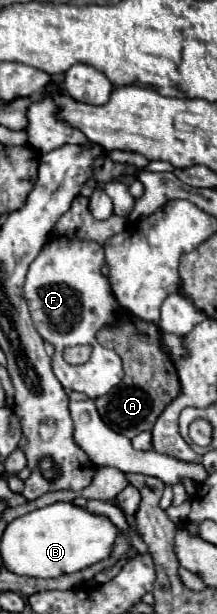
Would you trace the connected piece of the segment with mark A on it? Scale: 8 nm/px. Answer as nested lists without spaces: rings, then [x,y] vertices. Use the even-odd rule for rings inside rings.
[[[119,311],[117,321],[97,333],[97,341],[103,347],[117,351],[125,367],[125,377],[121,385],[107,395],[95,399],[101,419],[107,427],[125,435],[127,439],[133,439],[141,431],[151,431],[159,413],[173,401],[173,397],[179,395],[179,379],[173,361],[167,351],[161,349],[161,329],[155,323],[133,317],[129,311]]]

